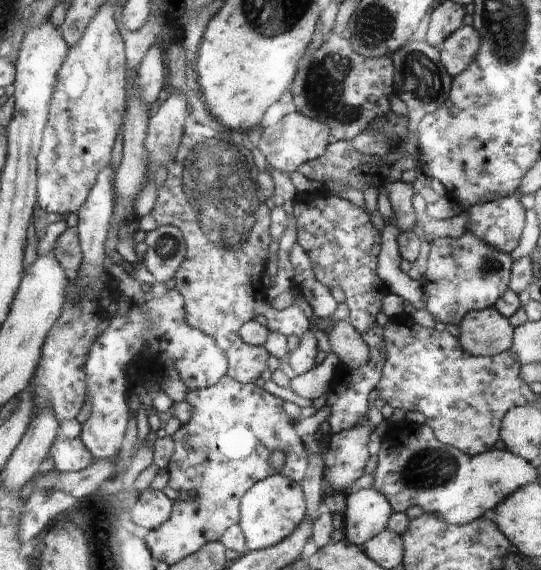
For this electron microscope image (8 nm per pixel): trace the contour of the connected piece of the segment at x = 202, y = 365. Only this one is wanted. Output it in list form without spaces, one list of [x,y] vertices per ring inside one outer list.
[[[173,288],[169,294],[161,298],[151,298],[143,302],[143,308],[133,304],[129,314],[115,314],[109,316],[109,328],[95,340],[85,372],[87,372],[87,386],[91,402],[91,418],[83,424],[81,440],[87,444],[95,460],[113,460],[123,454],[125,438],[129,430],[129,414],[131,406],[127,406],[127,368],[135,358],[161,358],[173,360],[175,368],[181,374],[181,382],[187,390],[205,390],[219,384],[229,374],[229,358],[221,350],[221,346],[207,336],[205,332],[197,330],[187,322],[187,298],[183,292]]]

